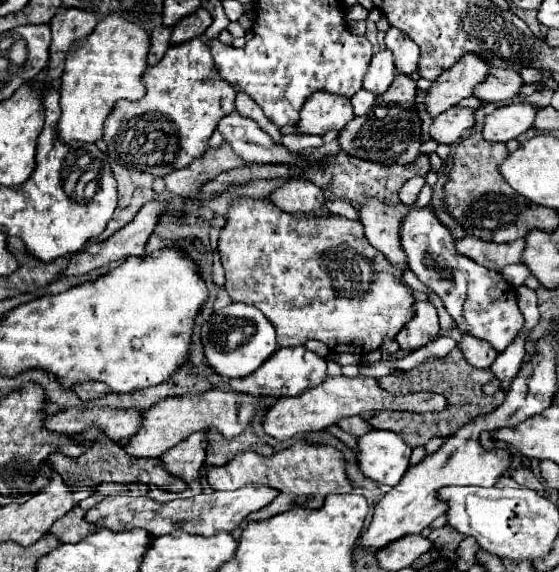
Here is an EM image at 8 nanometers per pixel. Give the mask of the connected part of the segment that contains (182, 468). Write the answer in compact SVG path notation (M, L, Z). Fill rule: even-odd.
M197 431L183 439L179 445L171 447L161 459L169 473L179 475L187 481L187 489L181 493L169 493L159 487L151 487L147 497L155 501L173 501L173 499L189 499L199 493L203 493L201 481L199 481L199 469L205 463L207 457L207 431Z

